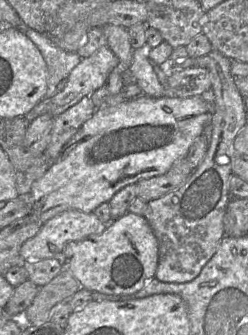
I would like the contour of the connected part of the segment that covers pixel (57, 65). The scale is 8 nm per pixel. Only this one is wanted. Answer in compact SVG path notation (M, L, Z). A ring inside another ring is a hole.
M19 27L21 31L38 47L48 70L48 86L45 97L57 94L56 87L64 79L67 79L71 71L79 64L82 58L73 52L61 49L55 41L45 33L39 33L27 28Z

